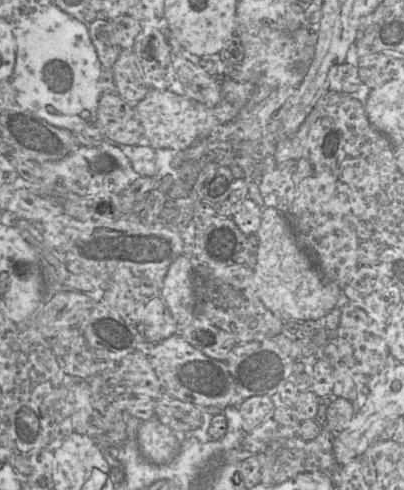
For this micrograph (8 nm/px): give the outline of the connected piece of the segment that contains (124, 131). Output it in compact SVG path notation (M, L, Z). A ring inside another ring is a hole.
M101 94L95 125L105 141L114 144L138 145L144 138L143 127L133 104L118 94Z

